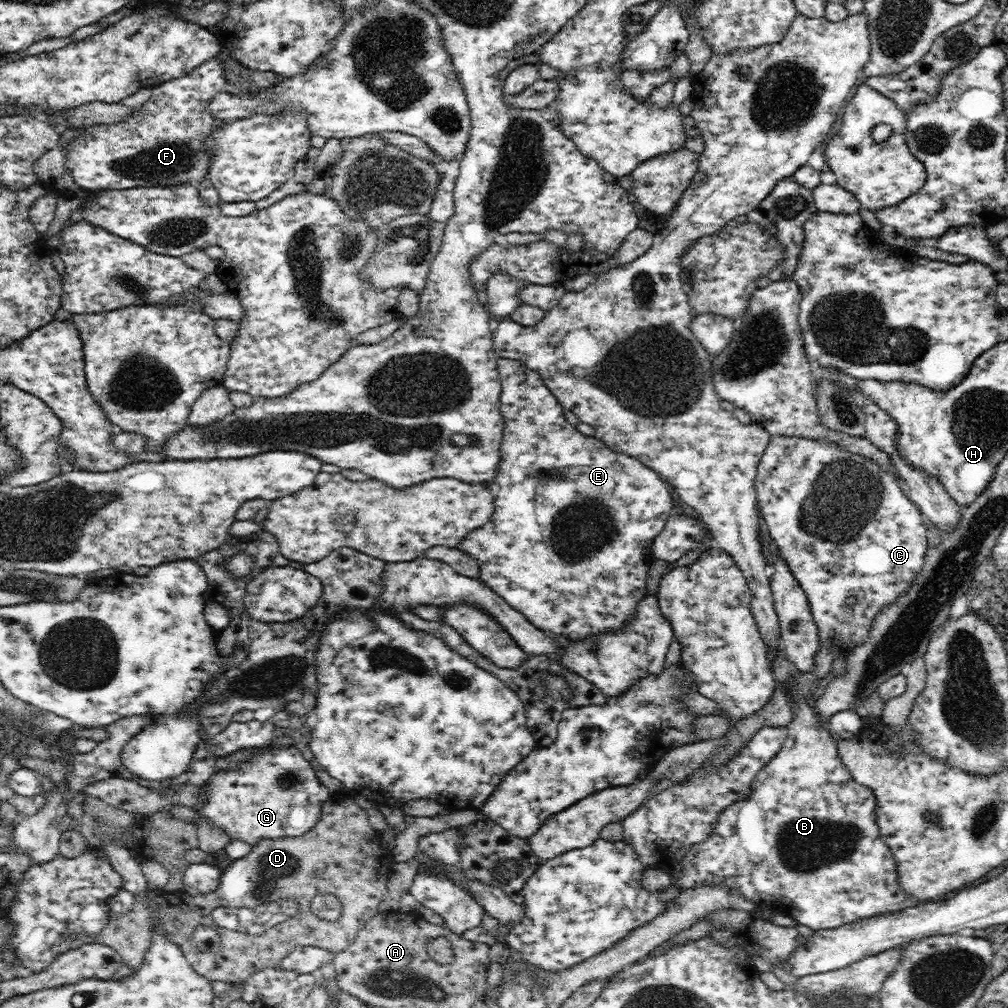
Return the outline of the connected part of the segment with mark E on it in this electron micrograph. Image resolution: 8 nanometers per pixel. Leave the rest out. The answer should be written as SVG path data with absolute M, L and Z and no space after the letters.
M499 358L497 369L501 378L499 399L505 426L503 427L499 467L495 478L494 512L484 526L471 530L457 548L476 557L478 565L480 565L479 579L538 629L558 638L572 639L572 641L621 630L633 620L637 614L638 604L648 595L646 572L648 572L650 559L646 555L646 550L651 548L654 538L664 530L666 521L672 512L672 496L666 489L664 480L656 471L626 453L612 451L602 439L597 439L594 435L583 435L576 426L570 425L564 417L562 405L545 386L540 373L530 370L523 362L510 358Z

